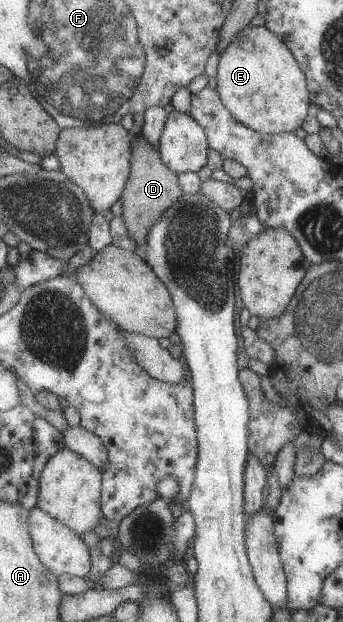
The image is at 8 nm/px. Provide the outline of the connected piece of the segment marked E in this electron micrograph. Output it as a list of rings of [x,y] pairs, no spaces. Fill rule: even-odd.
[[[267,27],[242,28],[219,54],[216,70],[219,100],[229,114],[258,133],[283,134],[301,126],[309,106],[306,78],[291,51]]]

